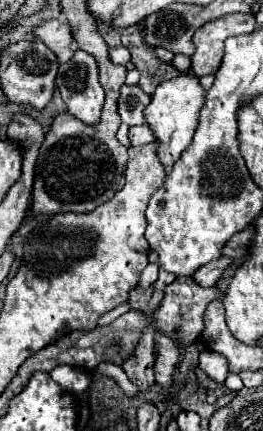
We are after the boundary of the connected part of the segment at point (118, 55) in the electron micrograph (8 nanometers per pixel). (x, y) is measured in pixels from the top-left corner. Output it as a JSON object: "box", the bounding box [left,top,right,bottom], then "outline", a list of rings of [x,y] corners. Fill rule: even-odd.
{"box":[110,46,130,64],"outline":[[[114,46],[114,48],[110,48],[110,58],[116,64],[126,64],[126,62],[130,62],[130,52],[126,46]]]}

